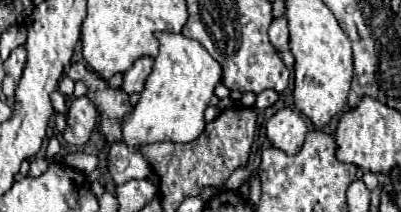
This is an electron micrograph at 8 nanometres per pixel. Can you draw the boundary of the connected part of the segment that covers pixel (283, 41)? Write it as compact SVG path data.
M283 16L271 22L269 40L271 40L271 44L275 46L277 54L281 56L283 64L285 64L289 70L293 70L293 54L291 54L291 50L289 50L289 30L287 30L287 20L285 20Z

